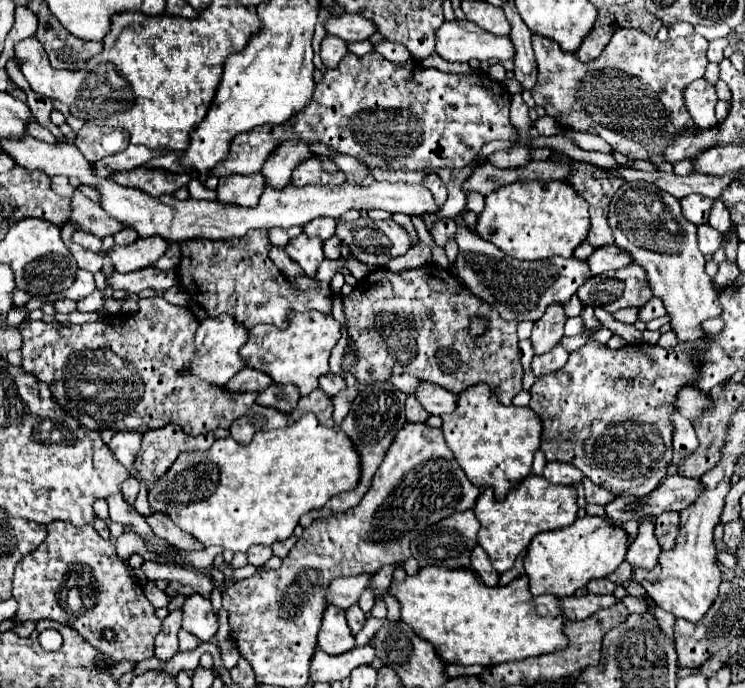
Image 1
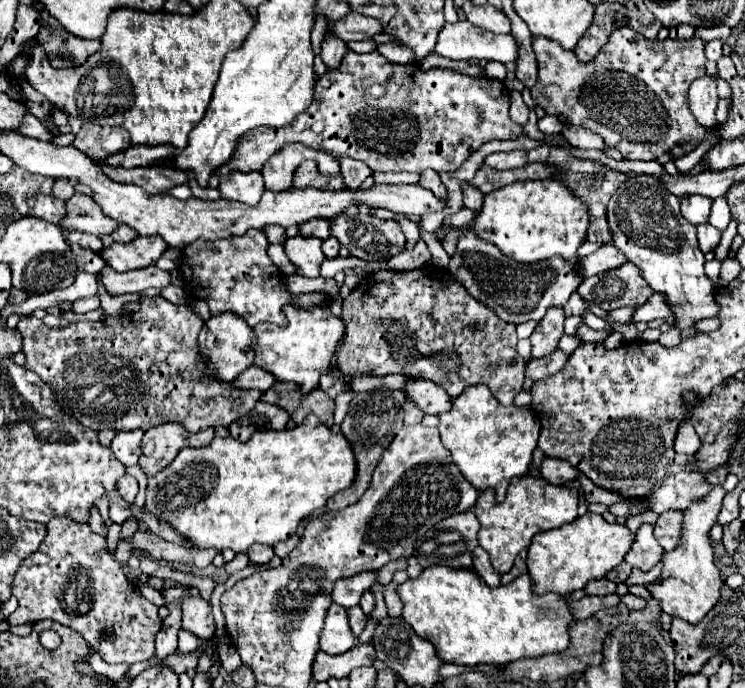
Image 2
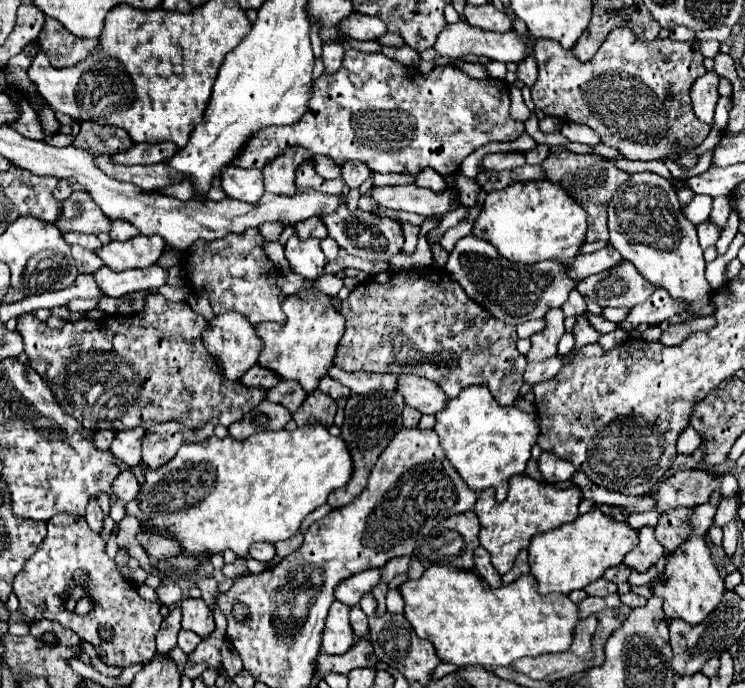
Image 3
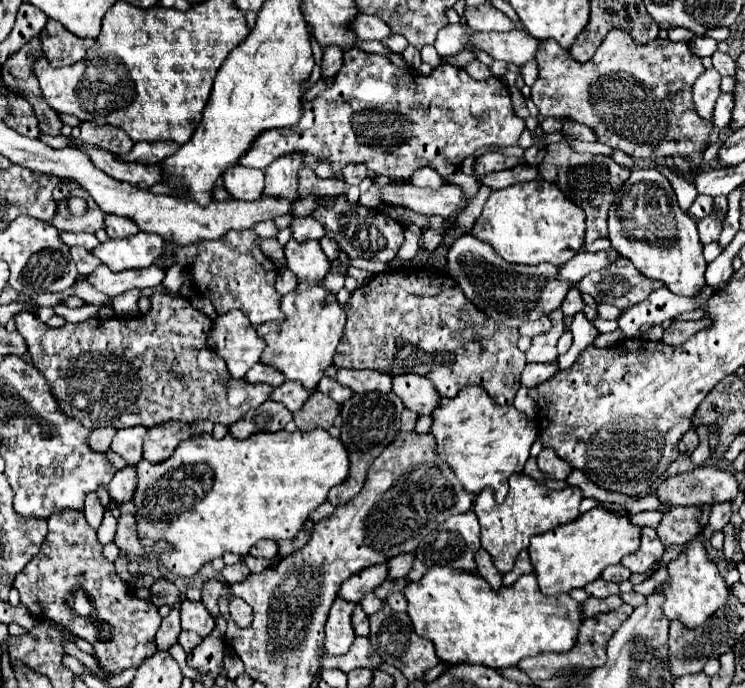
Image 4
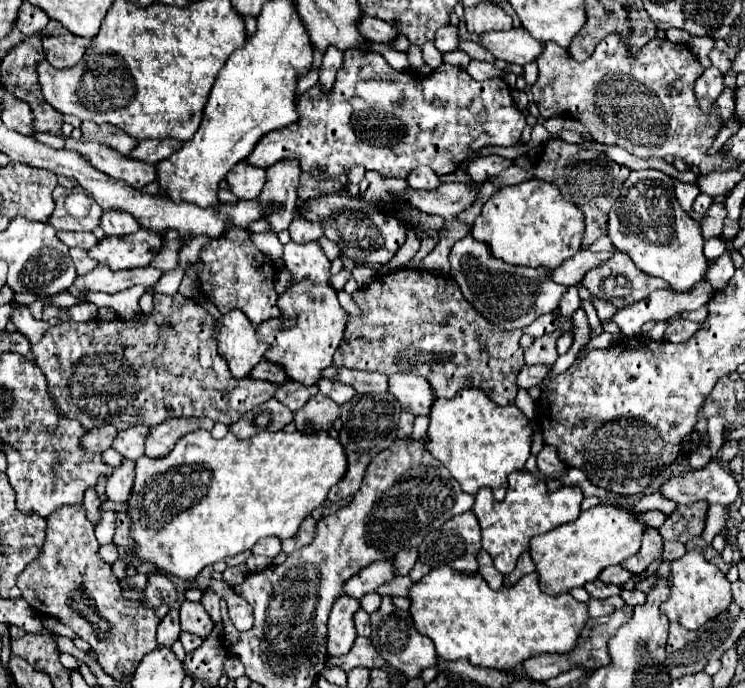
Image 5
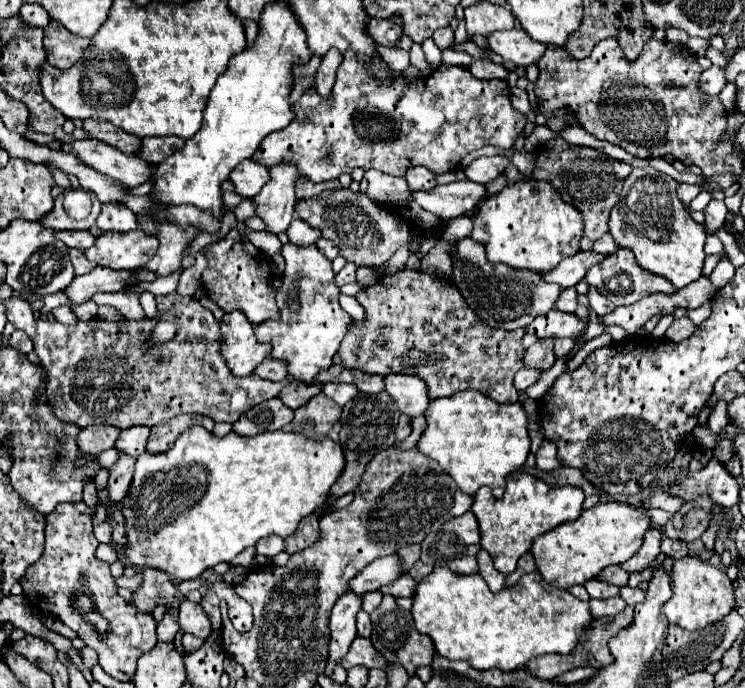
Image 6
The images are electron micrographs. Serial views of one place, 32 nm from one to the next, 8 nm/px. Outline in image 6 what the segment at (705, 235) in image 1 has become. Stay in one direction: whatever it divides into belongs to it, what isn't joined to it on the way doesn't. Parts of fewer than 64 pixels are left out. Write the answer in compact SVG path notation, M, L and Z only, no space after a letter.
M712 200L704 212L706 220L704 220L704 230L706 234L716 234L722 226L724 226L724 220L726 220L726 214L728 214L728 208L724 202L718 202L718 200Z

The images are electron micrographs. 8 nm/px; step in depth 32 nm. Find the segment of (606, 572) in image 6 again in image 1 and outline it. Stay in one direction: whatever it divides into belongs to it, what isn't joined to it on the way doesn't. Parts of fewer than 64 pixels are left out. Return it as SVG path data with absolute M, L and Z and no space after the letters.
M624 560L608 578L610 578L614 584L624 584L624 582L630 578L630 572L632 572L632 566Z

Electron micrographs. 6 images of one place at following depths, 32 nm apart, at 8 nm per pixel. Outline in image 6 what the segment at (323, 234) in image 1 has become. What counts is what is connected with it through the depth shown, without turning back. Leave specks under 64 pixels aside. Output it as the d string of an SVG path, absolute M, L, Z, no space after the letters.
M294 218L286 232L288 232L290 242L300 244L300 246L304 246L304 244L314 244L314 242L322 236L318 228L312 228L308 222L304 222L304 220L300 220L300 218Z

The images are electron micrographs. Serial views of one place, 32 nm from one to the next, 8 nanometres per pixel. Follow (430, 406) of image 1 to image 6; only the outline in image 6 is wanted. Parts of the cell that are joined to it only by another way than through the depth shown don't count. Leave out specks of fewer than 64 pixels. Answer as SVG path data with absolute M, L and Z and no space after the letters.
M414 374L386 376L386 392L396 400L400 412L408 416L422 416L430 404L426 382Z

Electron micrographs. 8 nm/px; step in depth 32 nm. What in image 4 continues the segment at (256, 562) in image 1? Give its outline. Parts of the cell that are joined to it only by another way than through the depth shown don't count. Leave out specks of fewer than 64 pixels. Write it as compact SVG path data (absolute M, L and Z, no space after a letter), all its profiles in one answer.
M260 540L258 544L254 544L254 548L250 548L250 556L274 560L278 556L278 544L274 540Z

